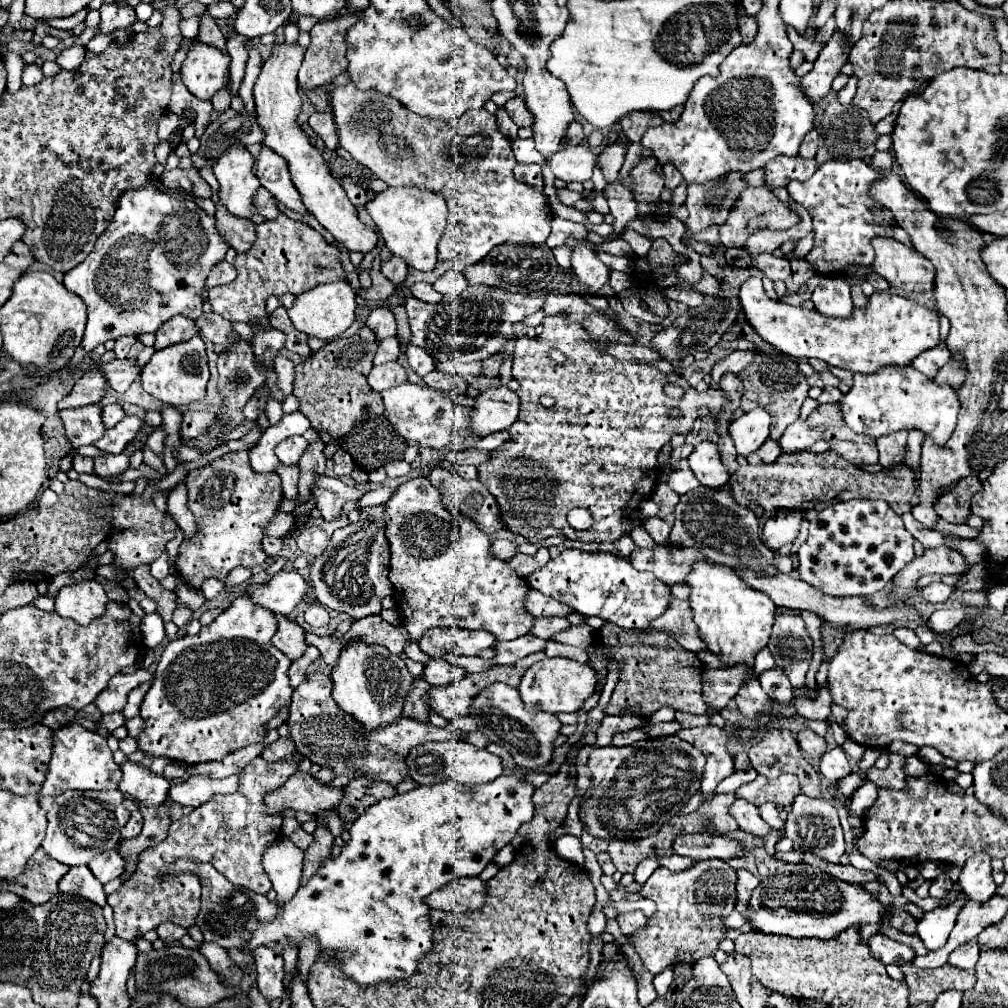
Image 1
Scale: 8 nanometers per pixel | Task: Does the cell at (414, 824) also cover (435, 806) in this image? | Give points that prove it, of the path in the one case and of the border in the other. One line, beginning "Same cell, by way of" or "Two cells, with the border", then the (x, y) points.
Same cell, by way of (426, 819)

